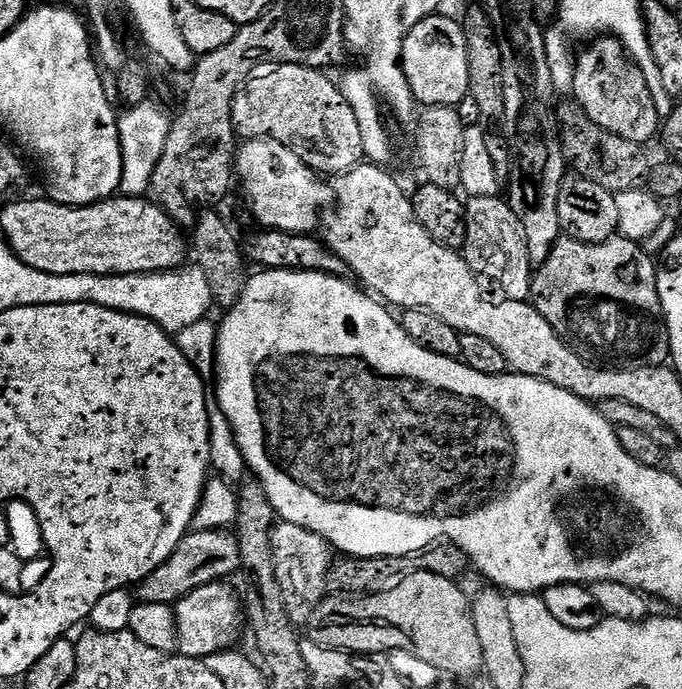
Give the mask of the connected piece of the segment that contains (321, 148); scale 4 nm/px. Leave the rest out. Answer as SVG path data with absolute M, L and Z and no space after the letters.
M277 64L271 70L261 71L259 74L245 80L237 88L236 97L232 103L232 121L236 127L237 137L244 140L273 140L274 142L282 142L282 146L294 149L302 158L302 162L317 174L329 172L329 177L335 178L341 176L343 172L354 170L365 159L364 147L362 146L362 129L358 127L358 118L354 118L354 110L350 106L350 102L346 102L341 85L337 81L335 84L328 76L331 75L325 74L319 68L307 68L306 66L298 66L297 64Z

